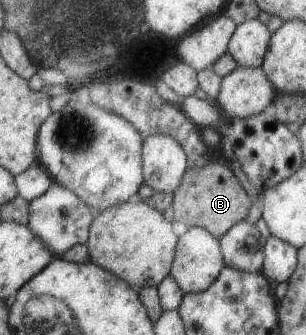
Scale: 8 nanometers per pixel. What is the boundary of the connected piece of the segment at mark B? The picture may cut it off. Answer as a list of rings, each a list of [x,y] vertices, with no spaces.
[[[209,160],[203,167],[187,168],[178,188],[172,194],[172,207],[169,217],[181,221],[187,228],[206,229],[219,239],[232,225],[246,219],[249,206],[254,200],[247,196],[231,168],[225,163]]]

